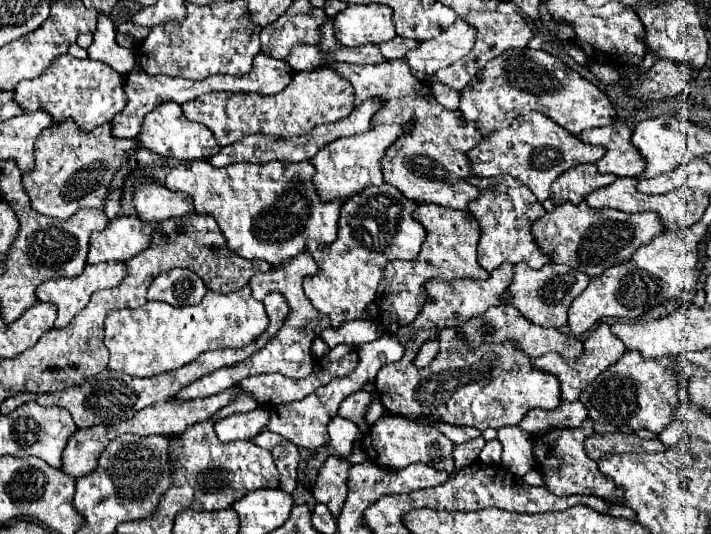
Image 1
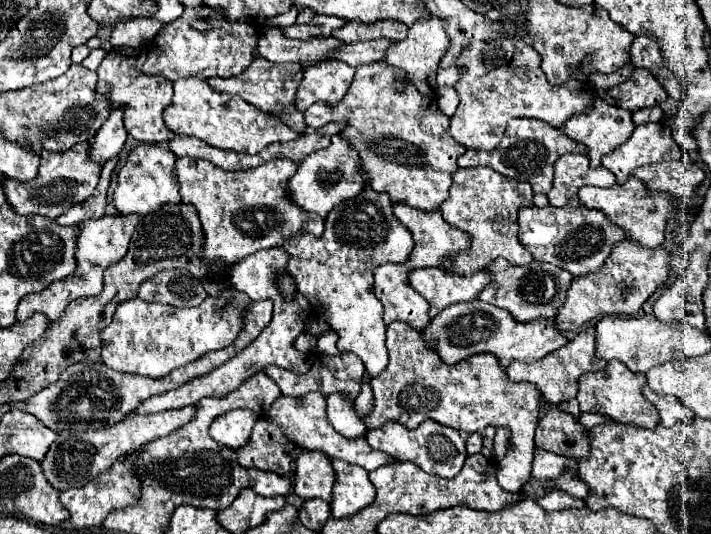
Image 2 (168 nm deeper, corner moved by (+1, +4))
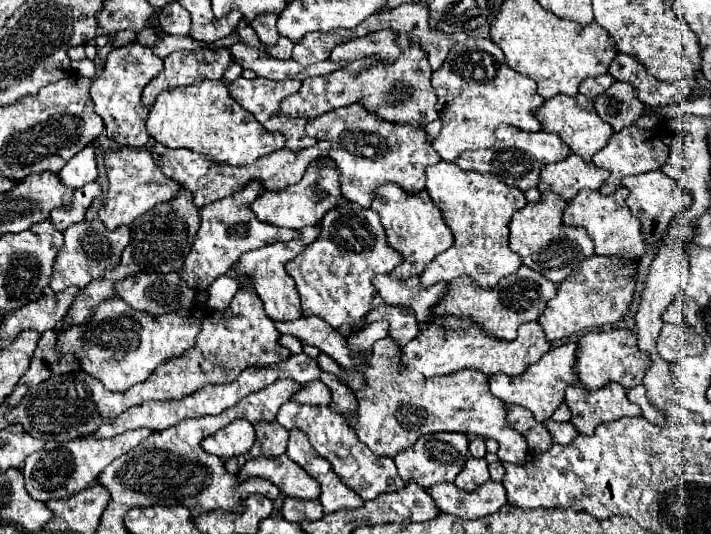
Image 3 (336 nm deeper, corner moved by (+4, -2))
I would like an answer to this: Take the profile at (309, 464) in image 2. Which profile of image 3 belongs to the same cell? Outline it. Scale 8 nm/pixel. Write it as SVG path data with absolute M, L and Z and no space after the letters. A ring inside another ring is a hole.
M287 455L279 457L261 457L249 459L245 467L239 471L239 481L247 477L261 477L275 483L285 495L297 499L319 499L321 487L319 483L297 463L293 463Z

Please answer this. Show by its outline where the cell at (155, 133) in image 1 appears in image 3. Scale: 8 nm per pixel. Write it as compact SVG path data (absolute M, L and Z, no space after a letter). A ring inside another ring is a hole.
M129 43L111 49L105 57L101 75L91 85L91 99L95 103L95 113L105 121L107 137L123 147L145 147L151 135L145 129L145 119L149 115L149 105L141 103L141 91L155 75L163 70L163 61L141 43Z

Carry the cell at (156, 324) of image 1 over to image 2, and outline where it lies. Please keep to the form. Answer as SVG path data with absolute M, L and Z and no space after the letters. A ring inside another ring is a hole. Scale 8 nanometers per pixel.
M226 289L220 297L206 297L204 303L190 309L144 303L138 297L122 301L112 323L102 331L102 363L120 373L164 377L208 351L228 347L242 329L242 315L248 303L248 295L232 289Z

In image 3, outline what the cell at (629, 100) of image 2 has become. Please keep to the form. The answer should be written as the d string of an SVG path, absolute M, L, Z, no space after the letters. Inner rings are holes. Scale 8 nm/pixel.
M617 81L595 99L595 109L603 121L607 121L615 131L621 131L635 123L645 113L647 105L637 99L631 83Z

